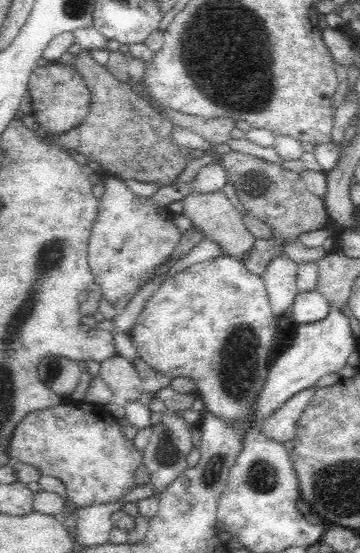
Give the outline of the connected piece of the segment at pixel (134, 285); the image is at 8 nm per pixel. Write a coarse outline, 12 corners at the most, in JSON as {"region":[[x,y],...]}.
{"region":[[101,174],[87,248],[114,304],[138,294],[182,234],[166,206]]}

